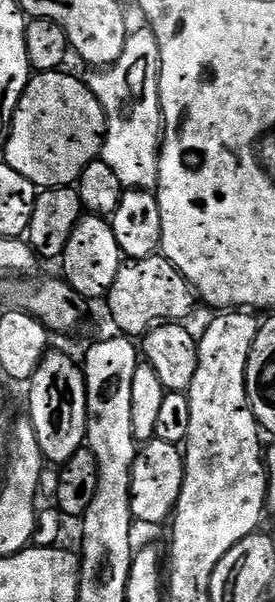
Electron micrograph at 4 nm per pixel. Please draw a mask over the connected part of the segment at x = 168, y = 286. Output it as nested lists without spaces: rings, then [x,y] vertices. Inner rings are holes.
[[[157,253],[124,261],[117,272],[117,280],[113,280],[113,288],[109,288],[105,305],[111,313],[112,324],[119,329],[116,331],[132,340],[139,340],[153,326],[179,324],[187,320],[183,318],[189,317],[191,309],[197,306],[197,295],[175,265],[162,253]]]

